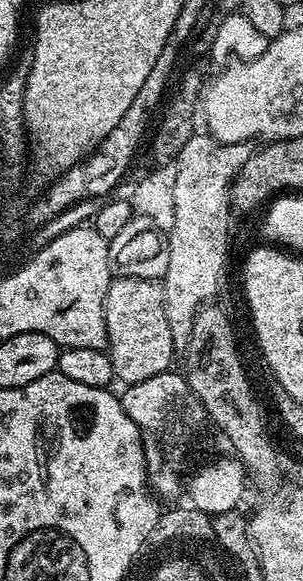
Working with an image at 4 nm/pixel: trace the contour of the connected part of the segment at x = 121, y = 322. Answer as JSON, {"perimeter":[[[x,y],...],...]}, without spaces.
{"perimeter":[[[130,276],[112,277],[105,296],[105,328],[113,372],[120,383],[144,382],[172,369],[171,357],[177,354],[177,348],[165,312],[163,287],[158,281]]]}

